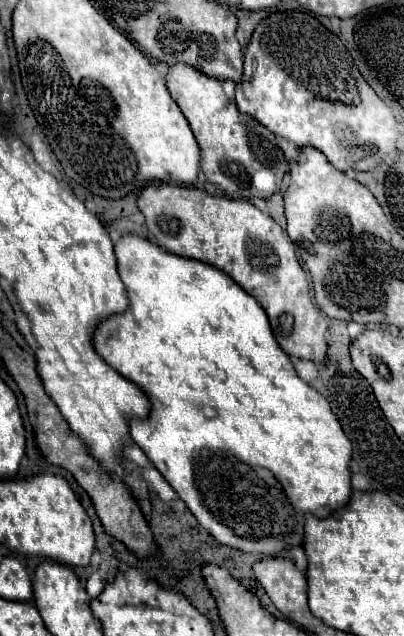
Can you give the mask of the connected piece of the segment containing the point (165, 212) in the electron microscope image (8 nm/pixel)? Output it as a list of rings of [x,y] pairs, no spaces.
[[[148,184],[138,196],[138,208],[146,218],[146,226],[156,244],[176,256],[206,262],[224,274],[228,274],[240,288],[244,288],[256,302],[266,310],[270,326],[280,348],[294,358],[322,362],[326,358],[326,330],[328,324],[322,320],[320,310],[310,298],[310,286],[302,266],[298,264],[294,244],[282,232],[282,228],[254,204],[242,200],[230,200],[224,196],[210,196],[194,186],[170,186],[170,184]]]

